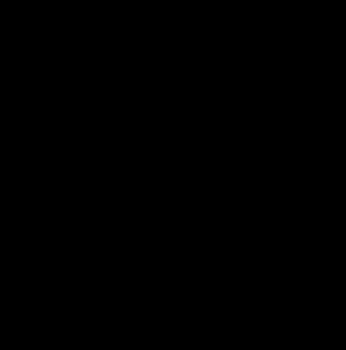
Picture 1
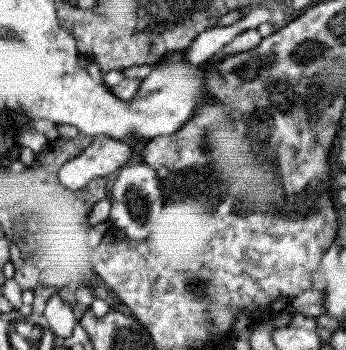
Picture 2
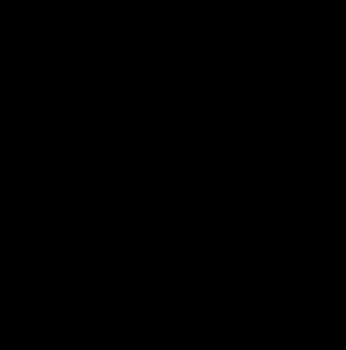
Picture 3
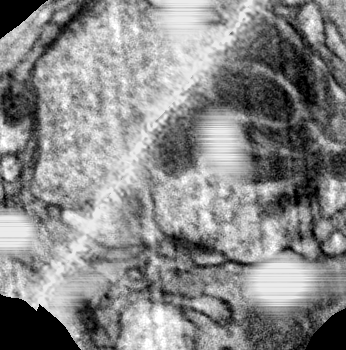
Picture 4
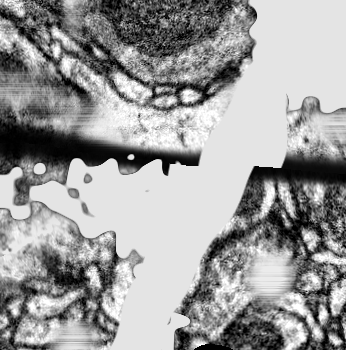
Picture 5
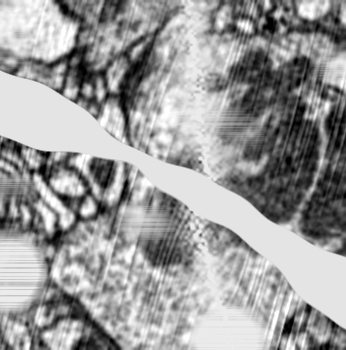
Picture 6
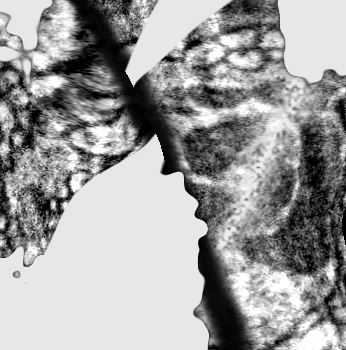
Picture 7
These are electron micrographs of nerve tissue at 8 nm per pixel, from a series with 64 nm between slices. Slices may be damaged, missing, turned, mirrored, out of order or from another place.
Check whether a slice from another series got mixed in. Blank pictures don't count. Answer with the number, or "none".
none

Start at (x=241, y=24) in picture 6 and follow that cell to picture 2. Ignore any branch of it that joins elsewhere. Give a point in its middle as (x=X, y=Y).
(x=247, y=40)

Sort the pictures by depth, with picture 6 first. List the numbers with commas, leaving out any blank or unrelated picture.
6, 4, 7, 2, 5

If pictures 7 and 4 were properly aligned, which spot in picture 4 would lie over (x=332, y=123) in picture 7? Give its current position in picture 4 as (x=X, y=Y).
(x=345, y=125)

